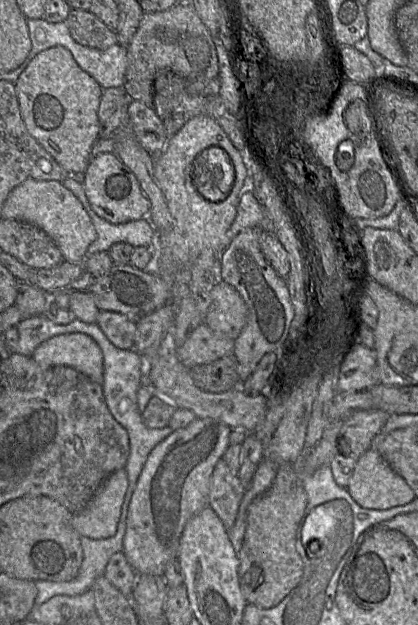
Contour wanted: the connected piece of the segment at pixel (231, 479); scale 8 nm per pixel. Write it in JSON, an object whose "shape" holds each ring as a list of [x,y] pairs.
{"shape":[[[223,458],[214,467],[209,490],[209,506],[214,510],[227,529],[237,518],[245,488],[237,474],[231,472]]]}

